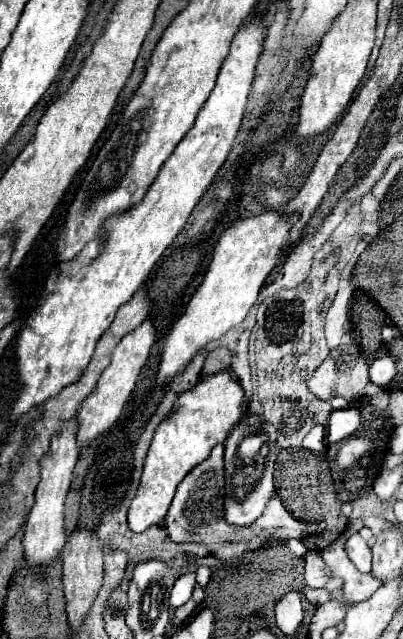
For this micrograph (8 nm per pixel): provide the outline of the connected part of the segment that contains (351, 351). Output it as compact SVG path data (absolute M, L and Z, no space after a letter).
M340 345L328 353L316 373L308 379L308 389L324 401L340 395L354 401L368 383L368 363L356 345Z

